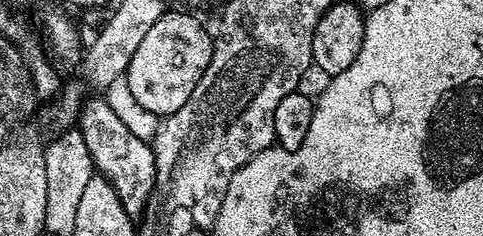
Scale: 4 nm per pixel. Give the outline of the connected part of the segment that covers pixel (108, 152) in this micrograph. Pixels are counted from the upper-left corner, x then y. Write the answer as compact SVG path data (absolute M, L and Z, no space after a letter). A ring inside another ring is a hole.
M104 96L90 98L83 103L78 129L85 138L86 147L89 148L92 165L112 185L129 218L139 219L145 213L143 210L148 197L153 197L156 189L156 161L152 147L134 136L125 124L122 124Z

